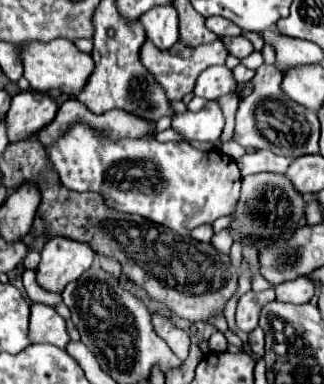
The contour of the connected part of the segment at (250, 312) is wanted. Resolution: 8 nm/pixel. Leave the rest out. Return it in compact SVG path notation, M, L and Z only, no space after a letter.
M266 289L266 291L248 291L244 295L240 295L238 299L238 307L236 307L236 325L240 331L248 333L258 325L258 315L262 311L262 307L266 303L270 303L275 299L274 289Z

